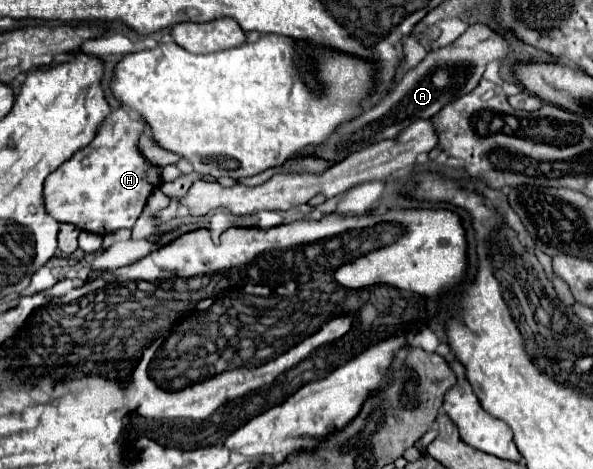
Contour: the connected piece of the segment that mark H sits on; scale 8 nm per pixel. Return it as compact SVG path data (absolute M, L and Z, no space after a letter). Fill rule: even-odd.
M120 107L118 111L112 111L96 131L96 137L70 161L60 165L44 183L44 201L46 211L60 223L72 223L84 231L106 235L118 229L132 229L136 219L140 217L148 195L160 185L158 167L150 165L140 153L138 153L138 137L146 131L146 123L142 119L130 119L128 111Z

